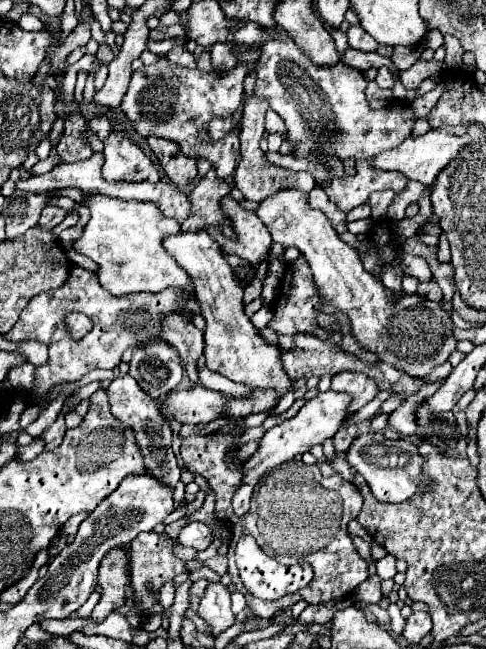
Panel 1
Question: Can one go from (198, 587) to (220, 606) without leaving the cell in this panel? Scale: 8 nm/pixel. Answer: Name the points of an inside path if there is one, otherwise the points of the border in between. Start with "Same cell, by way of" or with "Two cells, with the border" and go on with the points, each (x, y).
Two cells, with the border (197, 612), (199, 609), (200, 599), (202, 599), (203, 594), (205, 593), (207, 582)

